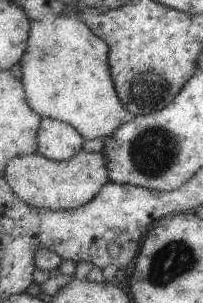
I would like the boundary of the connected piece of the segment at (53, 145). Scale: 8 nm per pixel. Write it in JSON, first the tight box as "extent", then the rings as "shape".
{"extent":[38,117,85,161],"shape":[[[41,117],[41,128],[38,134],[38,152],[53,161],[72,159],[82,151],[85,137],[73,125]]]}

